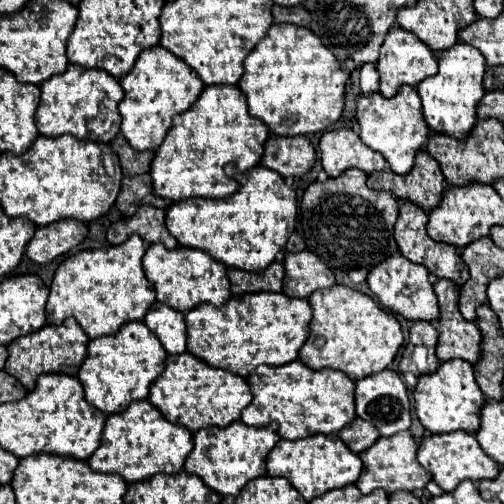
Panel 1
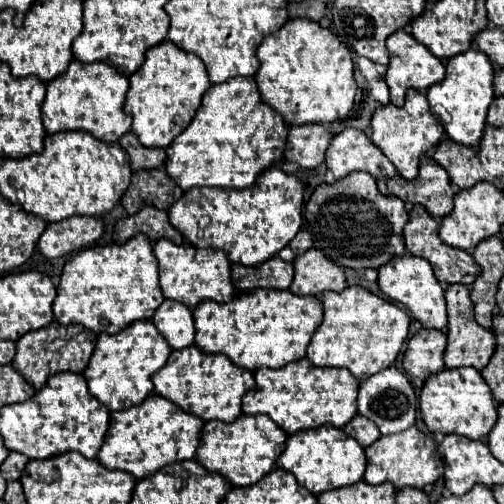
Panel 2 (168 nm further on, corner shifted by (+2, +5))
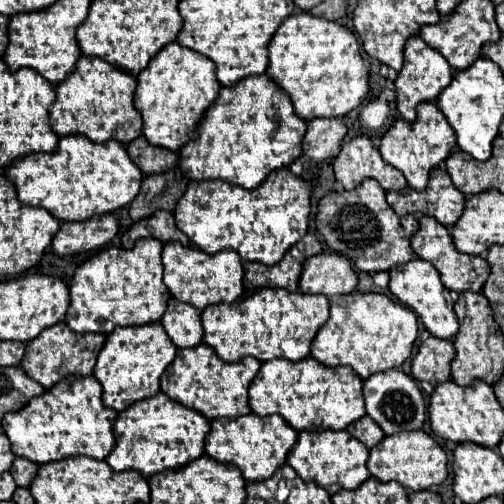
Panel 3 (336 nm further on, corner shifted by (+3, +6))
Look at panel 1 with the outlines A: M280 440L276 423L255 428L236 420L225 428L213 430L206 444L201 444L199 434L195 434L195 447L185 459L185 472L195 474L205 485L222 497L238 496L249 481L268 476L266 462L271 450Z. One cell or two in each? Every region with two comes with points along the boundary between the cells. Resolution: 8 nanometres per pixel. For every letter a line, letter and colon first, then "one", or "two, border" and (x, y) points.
A: one

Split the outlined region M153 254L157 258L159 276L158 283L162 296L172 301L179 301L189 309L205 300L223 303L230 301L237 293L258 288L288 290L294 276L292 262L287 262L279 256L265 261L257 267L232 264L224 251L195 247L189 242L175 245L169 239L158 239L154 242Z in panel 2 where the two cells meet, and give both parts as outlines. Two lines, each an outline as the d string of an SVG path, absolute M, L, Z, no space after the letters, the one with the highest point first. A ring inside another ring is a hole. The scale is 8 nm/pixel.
M158 239L154 242L153 254L158 262L158 283L162 296L166 299L179 301L193 310L202 301L223 303L236 295L231 281L232 263L224 251L195 247L186 241L181 245L175 245L169 239Z
M279 256L265 261L257 267L232 264L231 281L237 293L258 288L288 290L294 276L292 262L287 262Z

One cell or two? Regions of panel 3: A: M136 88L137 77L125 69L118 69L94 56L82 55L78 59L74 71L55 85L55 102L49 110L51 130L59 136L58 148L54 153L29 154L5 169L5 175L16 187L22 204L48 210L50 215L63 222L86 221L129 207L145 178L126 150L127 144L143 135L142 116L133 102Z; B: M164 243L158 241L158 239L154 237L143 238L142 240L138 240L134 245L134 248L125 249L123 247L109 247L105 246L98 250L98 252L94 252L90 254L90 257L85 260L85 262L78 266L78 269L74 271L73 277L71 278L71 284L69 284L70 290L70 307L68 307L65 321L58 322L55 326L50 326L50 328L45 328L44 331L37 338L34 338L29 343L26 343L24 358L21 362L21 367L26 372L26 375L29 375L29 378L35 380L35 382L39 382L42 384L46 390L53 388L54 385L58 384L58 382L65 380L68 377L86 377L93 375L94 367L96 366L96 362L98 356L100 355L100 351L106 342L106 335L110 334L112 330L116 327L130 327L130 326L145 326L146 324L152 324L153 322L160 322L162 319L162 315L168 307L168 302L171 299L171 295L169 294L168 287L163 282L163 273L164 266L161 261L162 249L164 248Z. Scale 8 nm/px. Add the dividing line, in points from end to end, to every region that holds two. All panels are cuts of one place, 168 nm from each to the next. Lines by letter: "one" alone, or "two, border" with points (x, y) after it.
A: two, border (59, 137), (80, 134), (91, 141), (101, 142), (113, 138), (125, 145)
B: two, border (65, 321), (74, 331), (99, 332), (105, 335)

